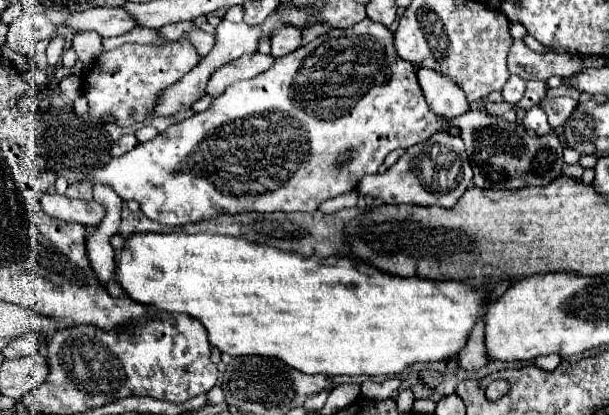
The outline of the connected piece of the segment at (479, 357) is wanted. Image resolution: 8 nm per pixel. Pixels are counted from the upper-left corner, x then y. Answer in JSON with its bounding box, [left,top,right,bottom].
[457,323,491,371]

